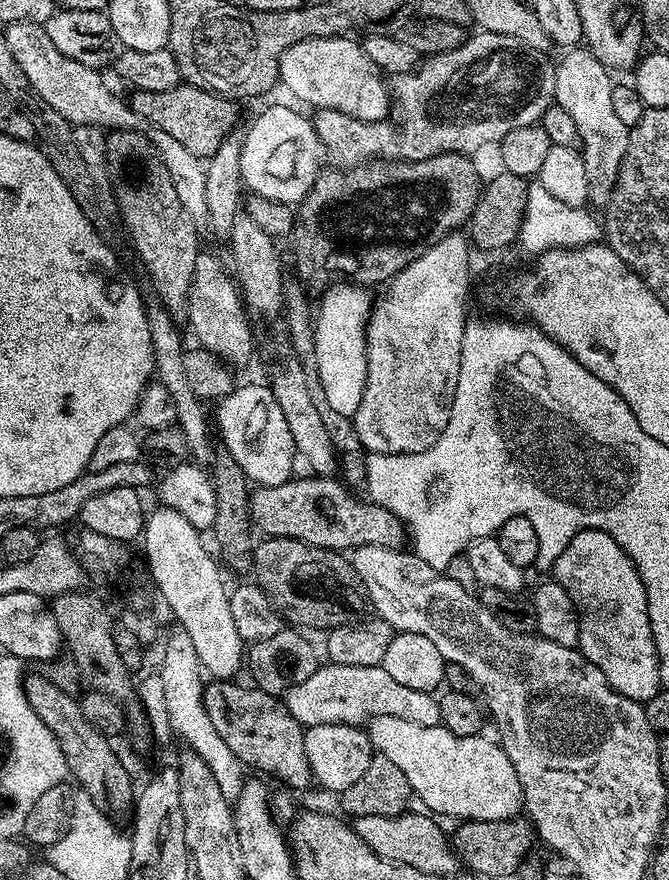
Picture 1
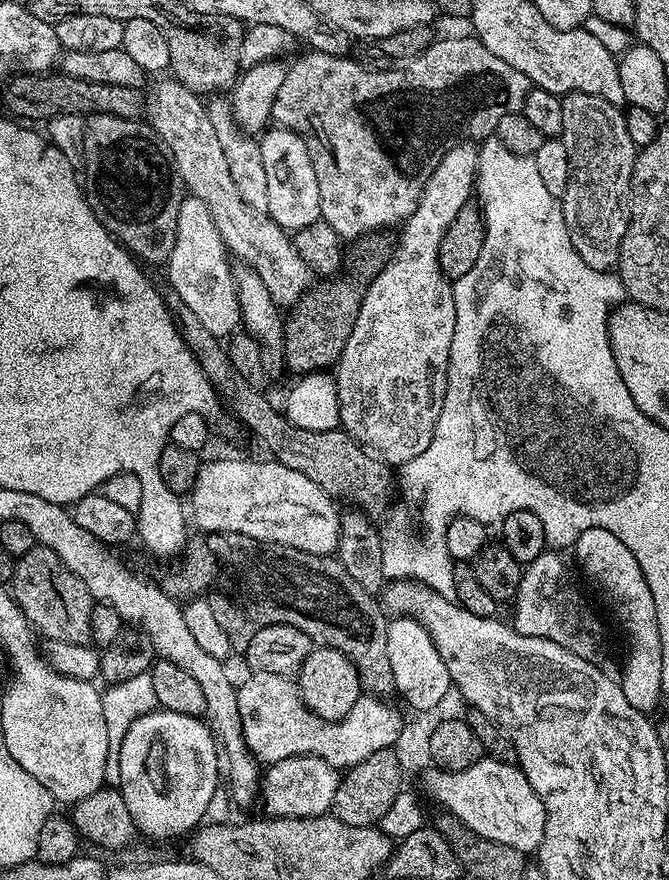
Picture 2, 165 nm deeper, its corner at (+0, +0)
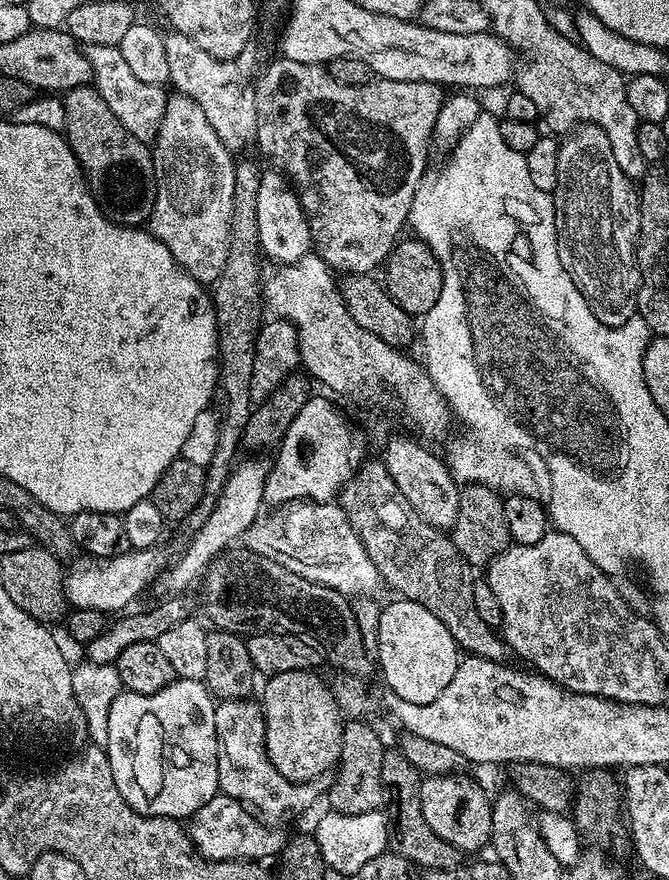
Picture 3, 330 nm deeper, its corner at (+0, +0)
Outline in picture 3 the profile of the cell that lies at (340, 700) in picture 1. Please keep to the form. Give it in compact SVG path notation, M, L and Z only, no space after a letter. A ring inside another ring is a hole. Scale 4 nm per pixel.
M251 699L225 700L216 704L214 726L218 742L218 778L220 792L250 806L261 821L280 826L291 812L300 812L316 800L316 784L286 779L268 761L264 748L264 713Z

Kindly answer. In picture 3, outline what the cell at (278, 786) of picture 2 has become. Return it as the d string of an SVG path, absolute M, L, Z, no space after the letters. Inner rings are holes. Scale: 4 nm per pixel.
M217 794L187 821L186 831L192 839L192 847L205 860L263 861L263 856L275 857L284 848L285 833L265 826L239 800Z

